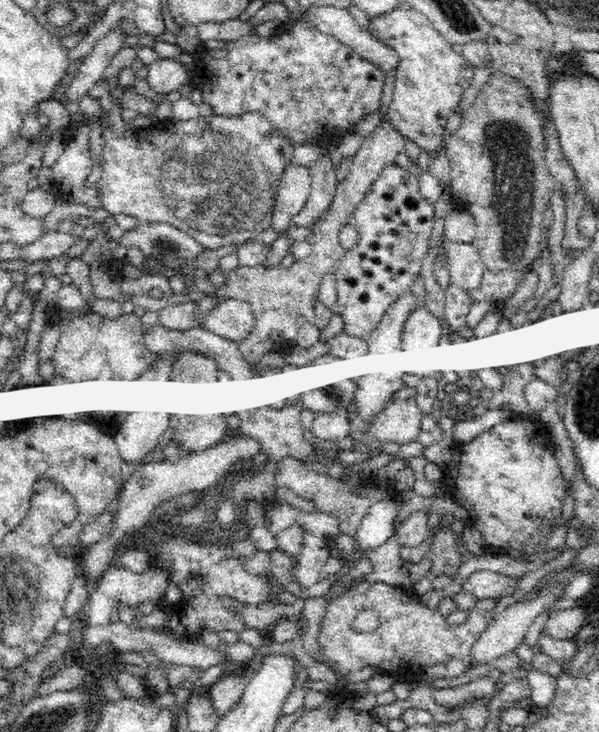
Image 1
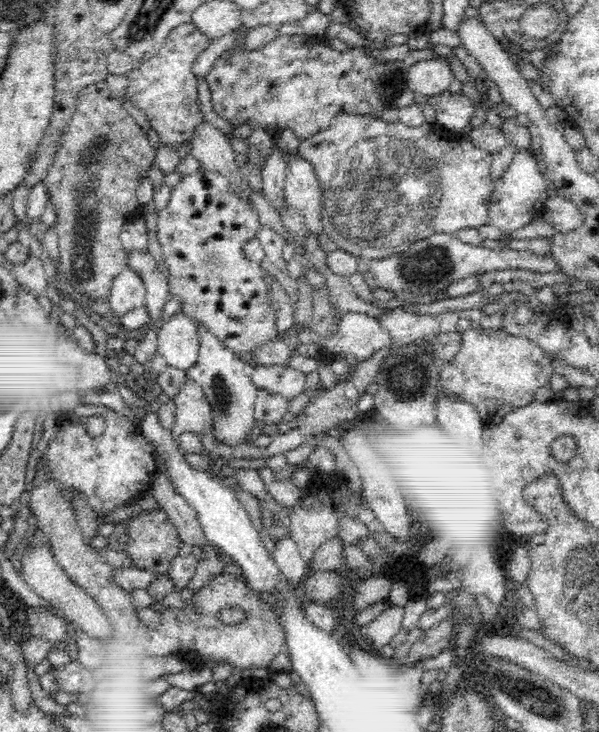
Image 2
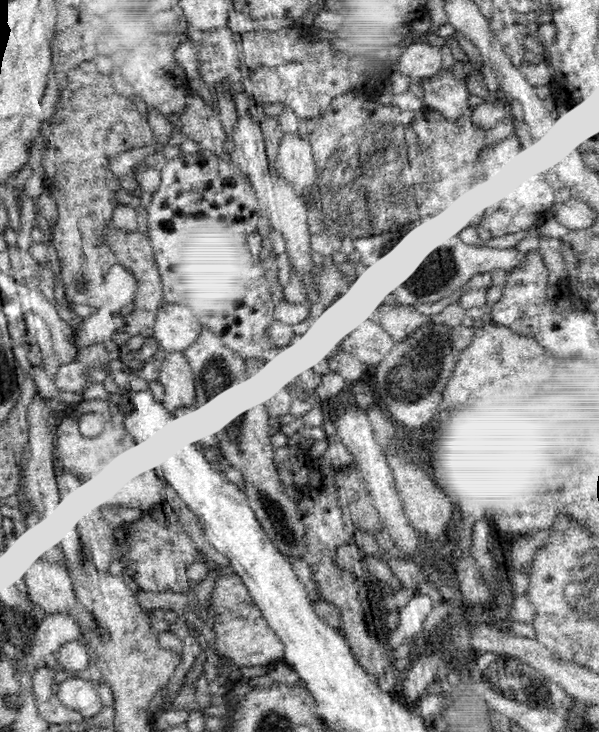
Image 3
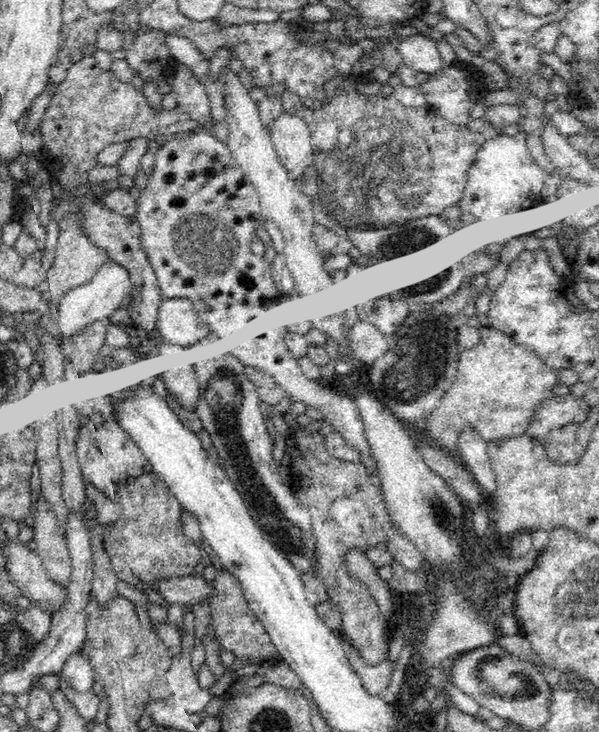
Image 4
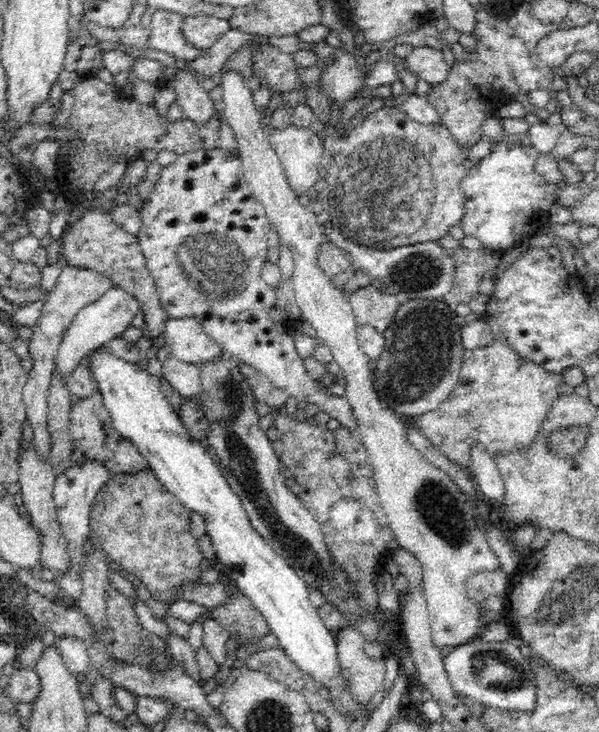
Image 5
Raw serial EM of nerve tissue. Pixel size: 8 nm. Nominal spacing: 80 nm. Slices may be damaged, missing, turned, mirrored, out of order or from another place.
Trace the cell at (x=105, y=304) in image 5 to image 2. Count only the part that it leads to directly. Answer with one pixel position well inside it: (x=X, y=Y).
(x=128, y=291)

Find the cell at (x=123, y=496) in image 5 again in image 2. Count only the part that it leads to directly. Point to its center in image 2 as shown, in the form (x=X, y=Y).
(x=154, y=541)

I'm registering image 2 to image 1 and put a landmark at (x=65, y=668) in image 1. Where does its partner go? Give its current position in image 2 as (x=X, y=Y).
(x=535, y=651)

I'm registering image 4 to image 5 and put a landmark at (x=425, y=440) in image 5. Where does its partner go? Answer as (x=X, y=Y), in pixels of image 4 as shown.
(x=425, y=438)

